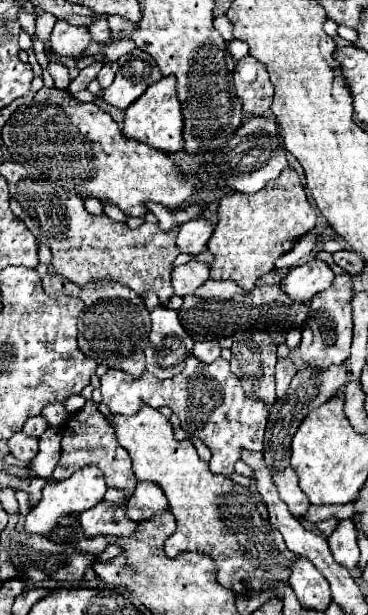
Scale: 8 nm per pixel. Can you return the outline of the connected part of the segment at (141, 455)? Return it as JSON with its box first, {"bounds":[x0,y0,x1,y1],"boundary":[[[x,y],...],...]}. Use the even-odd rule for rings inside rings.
{"bounds":[107,407,293,593],"boundary":[[[141,407],[135,415],[123,417],[117,413],[111,413],[107,417],[111,427],[115,429],[115,437],[119,445],[123,445],[129,455],[133,457],[133,471],[139,481],[153,481],[157,483],[167,501],[169,509],[175,515],[177,529],[171,537],[165,541],[165,553],[175,557],[181,551],[197,551],[209,555],[213,561],[225,561],[225,577],[221,577],[221,585],[235,591],[235,593],[245,593],[245,583],[251,579],[257,579],[261,583],[261,589],[271,589],[271,579],[283,579],[287,581],[287,559],[293,555],[287,551],[281,533],[269,523],[267,507],[259,499],[257,493],[253,493],[249,487],[237,485],[233,479],[215,475],[209,471],[209,465],[199,459],[191,439],[177,441],[173,437],[173,427],[171,423],[153,407]]]}

